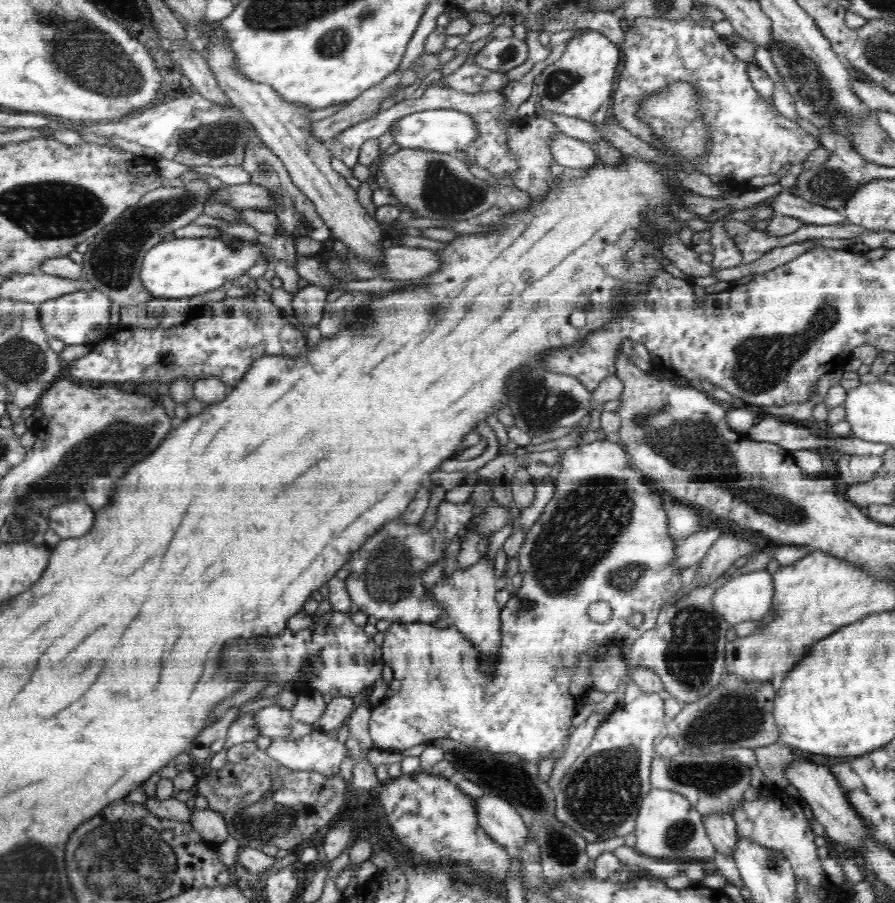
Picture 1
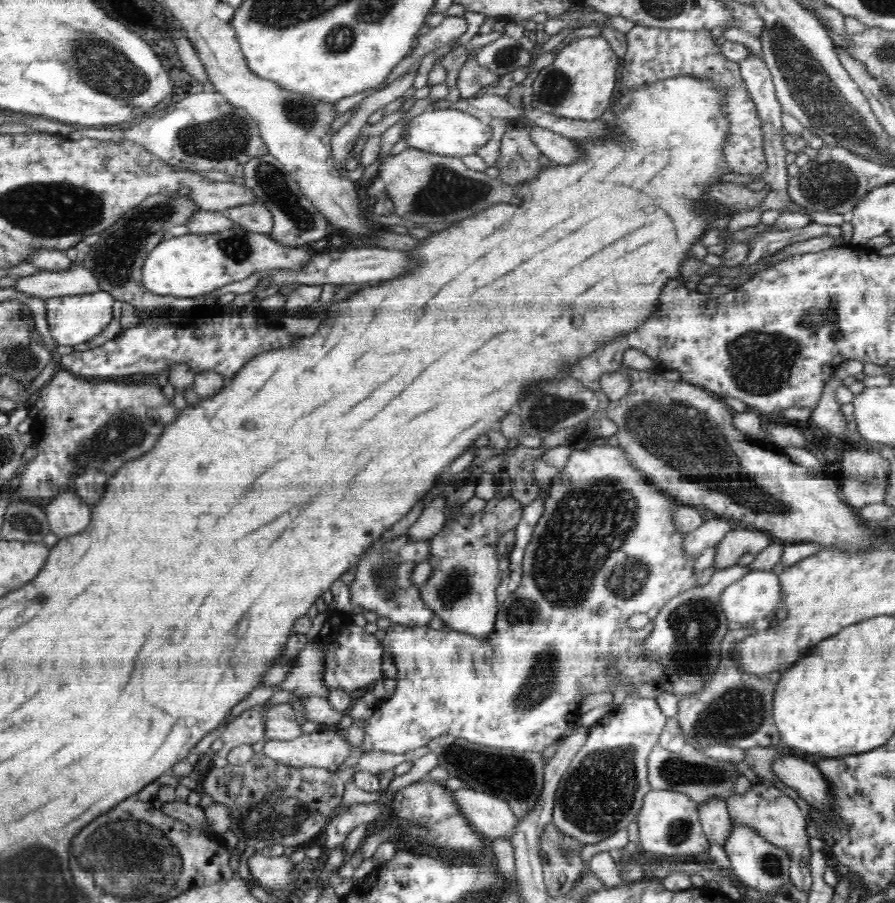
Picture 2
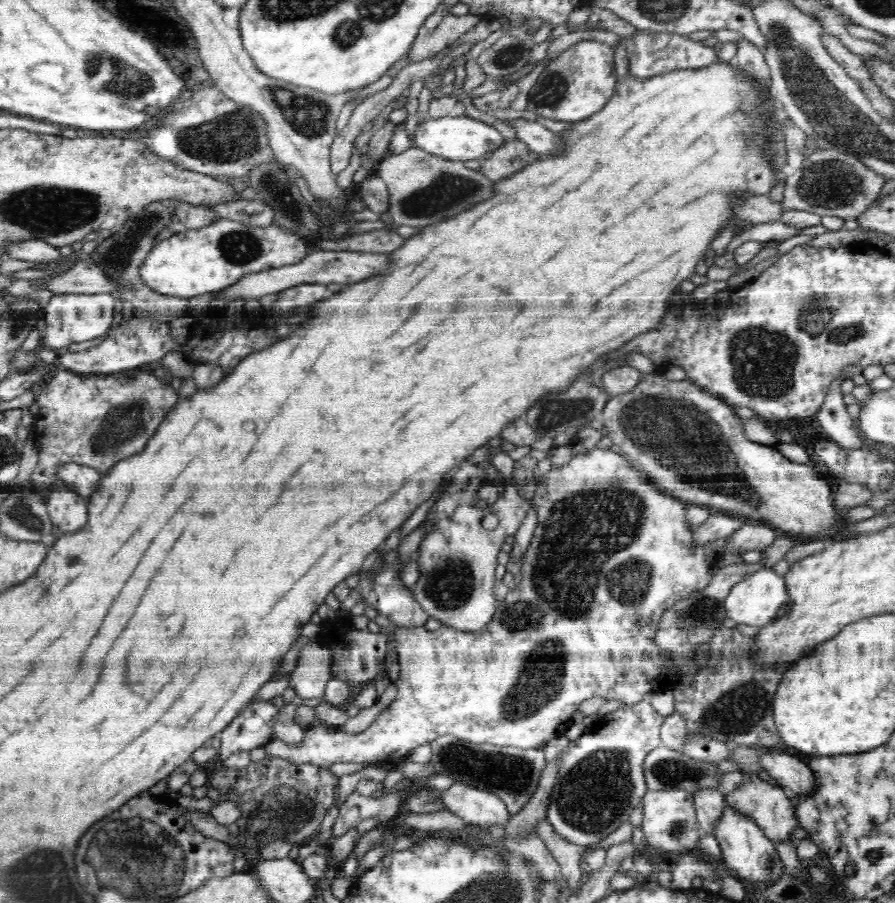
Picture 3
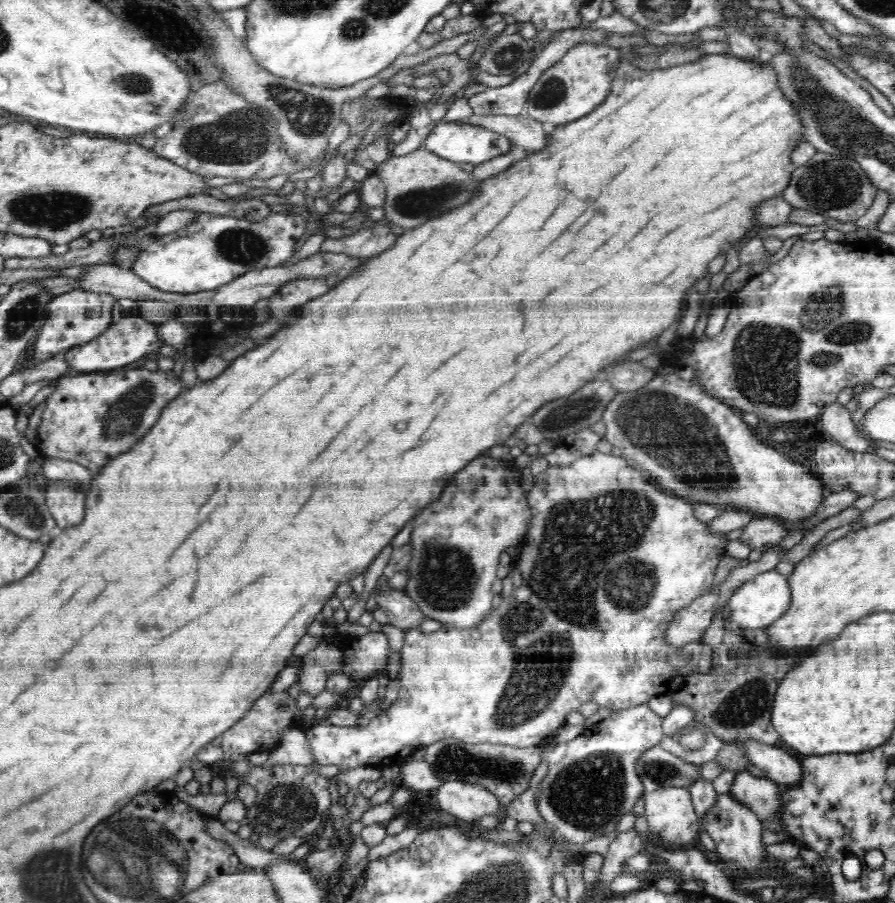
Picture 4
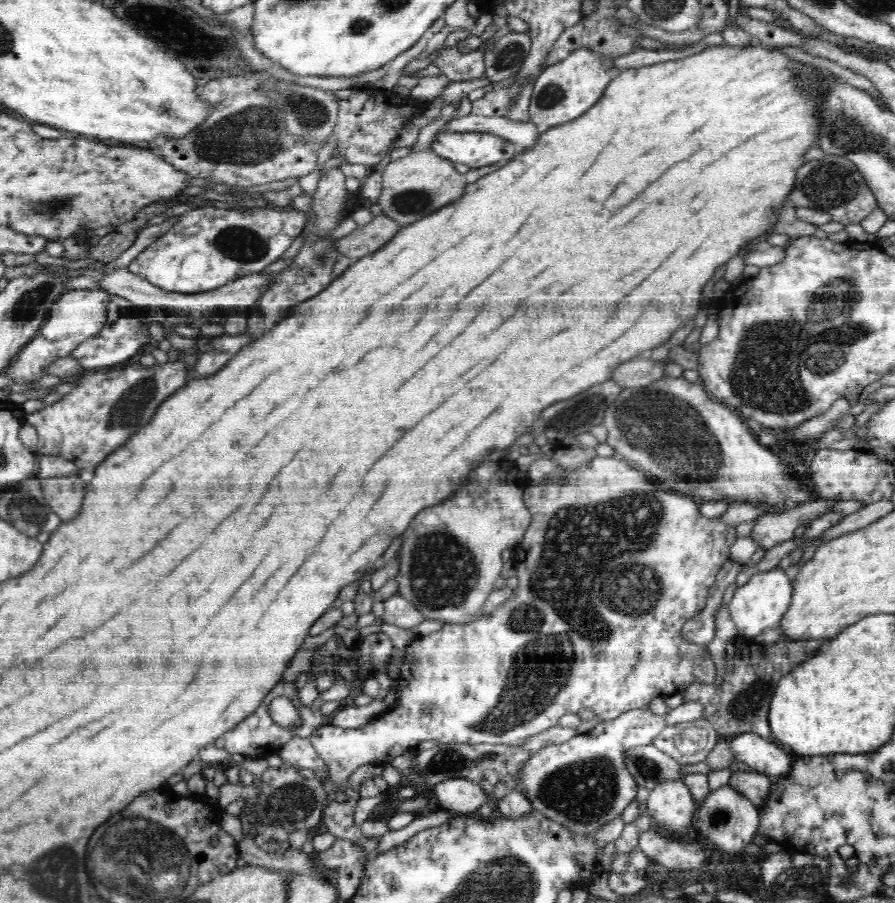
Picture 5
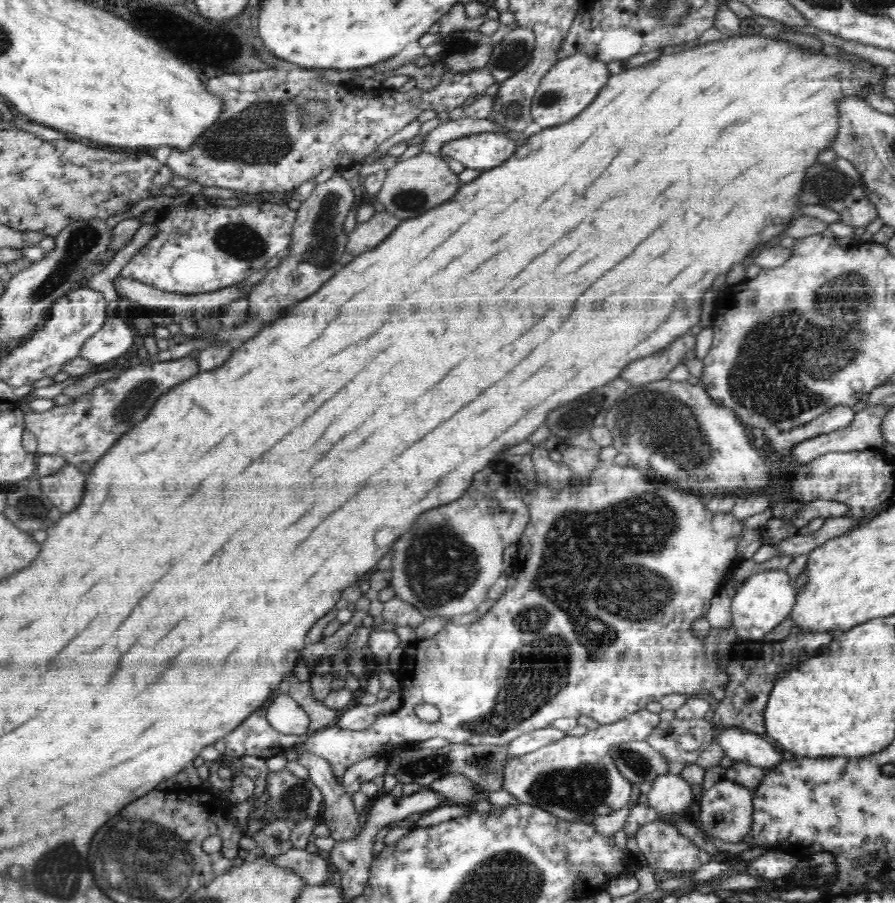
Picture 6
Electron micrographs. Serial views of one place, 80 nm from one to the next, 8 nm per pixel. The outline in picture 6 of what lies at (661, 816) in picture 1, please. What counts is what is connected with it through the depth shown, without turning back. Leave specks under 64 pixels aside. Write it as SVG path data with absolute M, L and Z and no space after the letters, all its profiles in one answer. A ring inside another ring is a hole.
M673 773L657 776L647 794L648 806L658 810L658 814L680 816L692 802L694 788L680 775Z

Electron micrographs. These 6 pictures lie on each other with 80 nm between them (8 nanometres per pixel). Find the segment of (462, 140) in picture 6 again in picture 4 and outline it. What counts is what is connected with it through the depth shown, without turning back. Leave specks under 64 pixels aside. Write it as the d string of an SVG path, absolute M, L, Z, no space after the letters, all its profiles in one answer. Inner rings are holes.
M451 121L447 123L432 124L430 132L422 134L424 142L422 146L438 156L455 163L469 162L473 165L482 164L486 160L492 160L496 156L508 154L512 150L512 143L503 134L492 129L480 128L479 125L466 124L465 121Z

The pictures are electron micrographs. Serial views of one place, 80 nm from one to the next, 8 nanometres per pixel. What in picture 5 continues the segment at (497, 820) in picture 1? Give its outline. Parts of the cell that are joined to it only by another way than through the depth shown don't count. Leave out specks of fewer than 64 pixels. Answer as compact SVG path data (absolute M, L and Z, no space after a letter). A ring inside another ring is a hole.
M465 778L446 779L431 786L431 789L439 804L452 812L472 814L482 804L486 804L485 790L479 784Z

